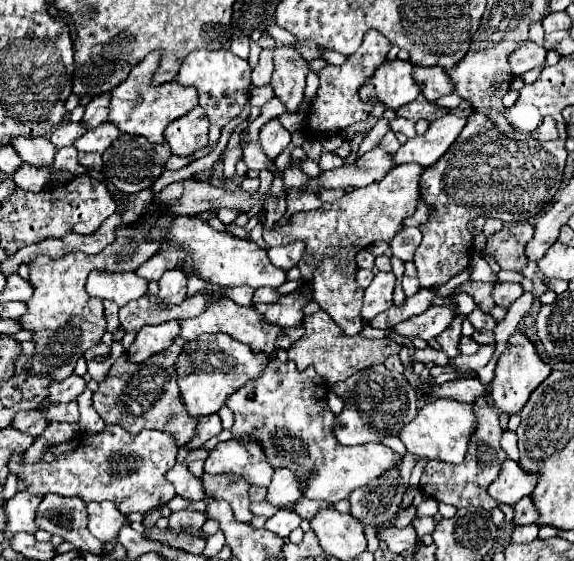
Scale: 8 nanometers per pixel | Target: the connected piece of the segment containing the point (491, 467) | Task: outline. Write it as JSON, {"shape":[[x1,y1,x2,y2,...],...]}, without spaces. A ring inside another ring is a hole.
{"shape":[[476,398,474,400,474,416,478,418,478,426,474,430,474,438,470,440,466,458,462,464,452,466,444,462,428,462,424,468,424,474,420,478,420,490,436,498,438,502,452,504,456,508,466,508,466,506,476,506,476,508,486,508,492,510,498,504,488,496,486,488,488,484,498,476,502,462,506,460,506,452,500,448,500,438,502,438,502,428,498,422,498,414,494,408,488,404,486,398]]}

